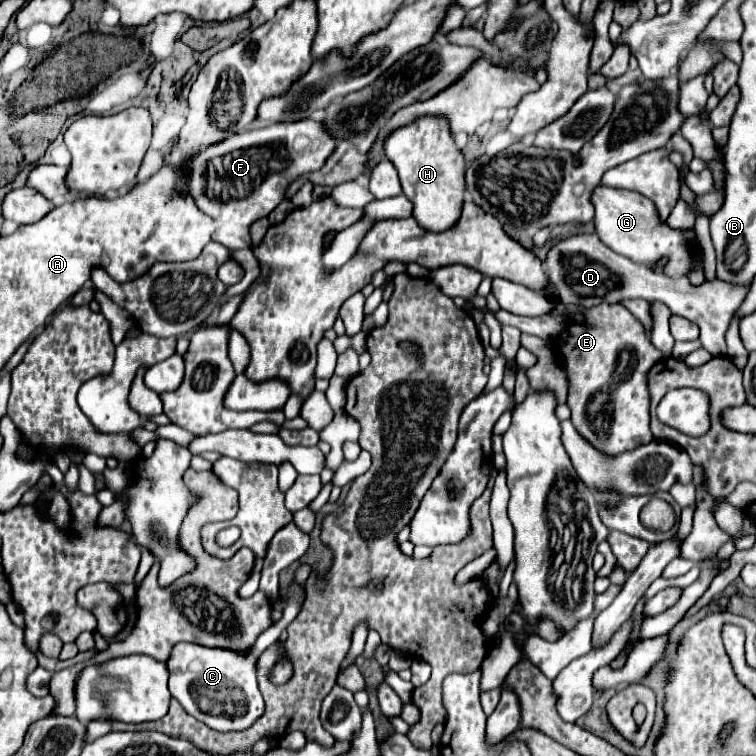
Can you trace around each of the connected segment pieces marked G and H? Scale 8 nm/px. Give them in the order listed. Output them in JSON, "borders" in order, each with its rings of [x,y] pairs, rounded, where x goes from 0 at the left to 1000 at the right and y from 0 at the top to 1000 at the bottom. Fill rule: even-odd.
{"borders":[[[[792,247],[784,253],[782,261],[787,271],[787,306],[792,316],[808,327],[811,332],[832,340],[840,348],[851,348],[856,353],[866,353],[874,343],[882,348],[874,351],[874,361],[882,366],[909,366],[919,358],[919,332],[925,332],[922,311],[911,303],[888,303],[882,292],[872,287],[866,279],[866,269],[840,253],[811,250],[811,247]]],[[[557,155],[549,163],[520,173],[509,187],[509,205],[528,226],[533,258],[546,269],[546,287],[570,308],[586,308],[602,300],[612,279],[615,213],[594,176],[591,160],[581,155]]]]}

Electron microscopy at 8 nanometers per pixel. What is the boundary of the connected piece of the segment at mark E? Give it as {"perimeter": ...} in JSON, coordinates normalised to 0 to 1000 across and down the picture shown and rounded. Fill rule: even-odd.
{"perimeter":[[[795,401],[774,411],[771,425],[747,427],[737,443],[737,470],[750,491],[755,557],[795,597],[819,599],[864,581],[858,570],[856,491],[877,470],[856,451],[851,430],[819,401]]]}

